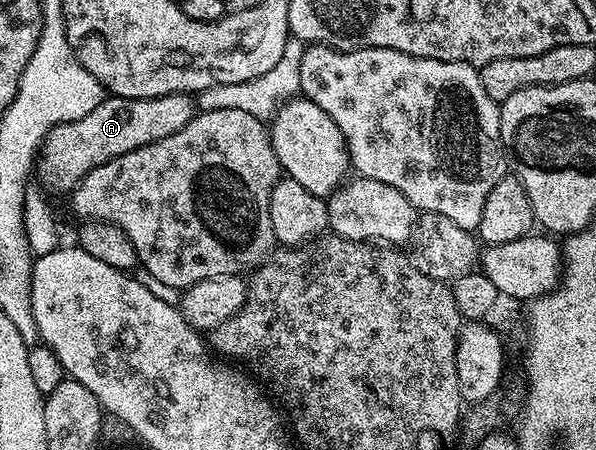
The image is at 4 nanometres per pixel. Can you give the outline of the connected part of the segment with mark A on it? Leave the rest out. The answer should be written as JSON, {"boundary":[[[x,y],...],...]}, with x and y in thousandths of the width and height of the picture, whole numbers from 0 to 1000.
{"boundary":[[[294,207],[292,211],[272,211],[270,216],[253,216],[252,220],[218,220],[216,216],[191,216],[186,211],[176,213],[171,229],[164,229],[164,238],[158,238],[158,247],[151,247],[151,256],[138,256],[138,264],[124,264],[122,269],[107,269],[102,278],[89,282],[70,316],[70,338],[64,349],[64,384],[67,376],[65,409],[76,422],[89,420],[94,429],[107,429],[107,433],[119,431],[121,422],[128,418],[128,409],[149,384],[158,371],[164,371],[171,362],[185,362],[185,353],[198,353],[198,344],[211,344],[218,336],[232,336],[232,327],[245,327],[252,318],[265,318],[272,309],[279,309],[285,300],[292,300],[299,291],[305,291],[305,282],[312,282],[312,273],[319,273],[319,264],[327,260],[332,244],[327,222],[317,209]]]}

